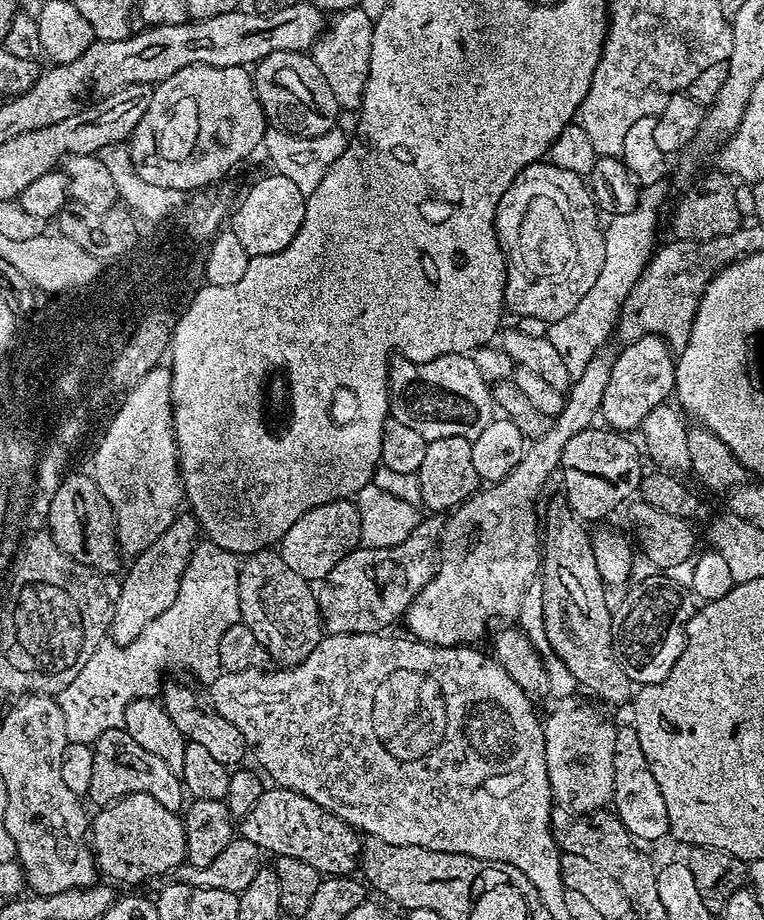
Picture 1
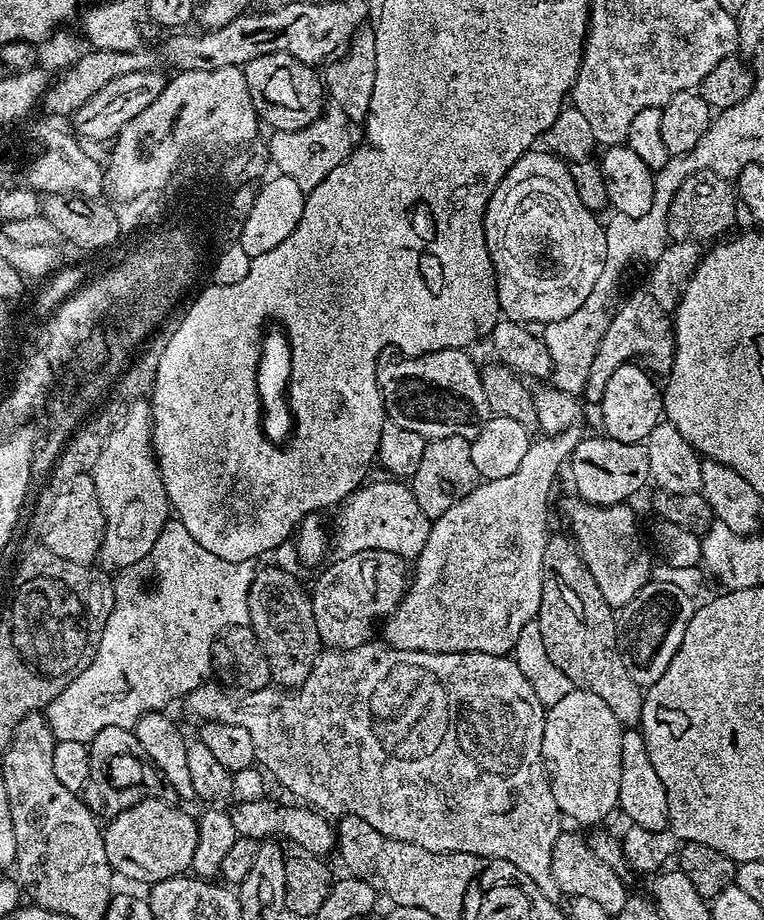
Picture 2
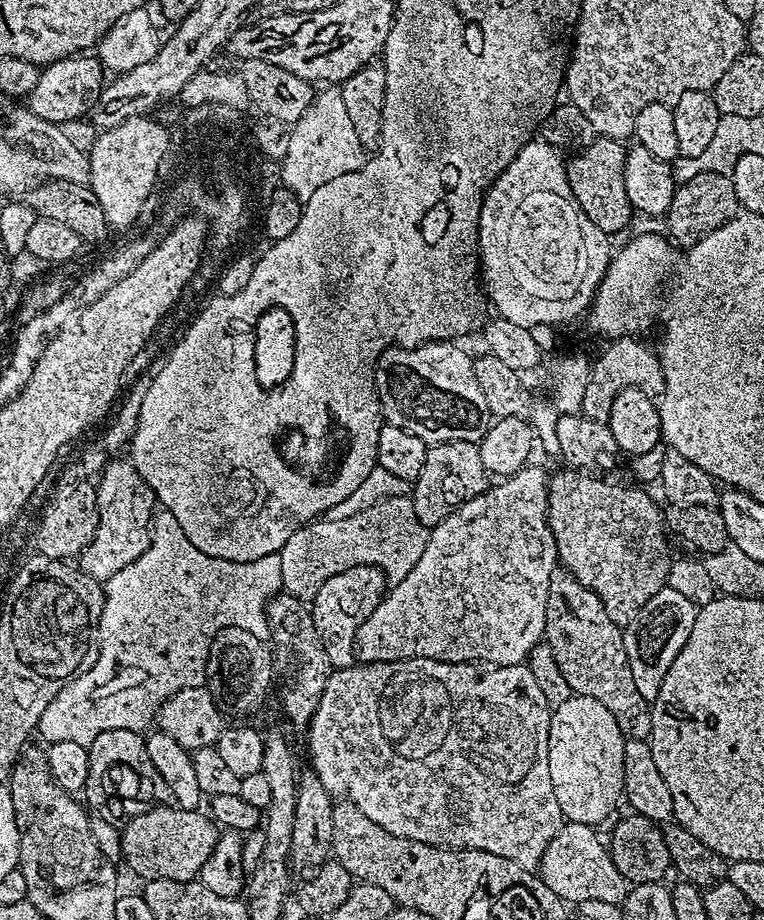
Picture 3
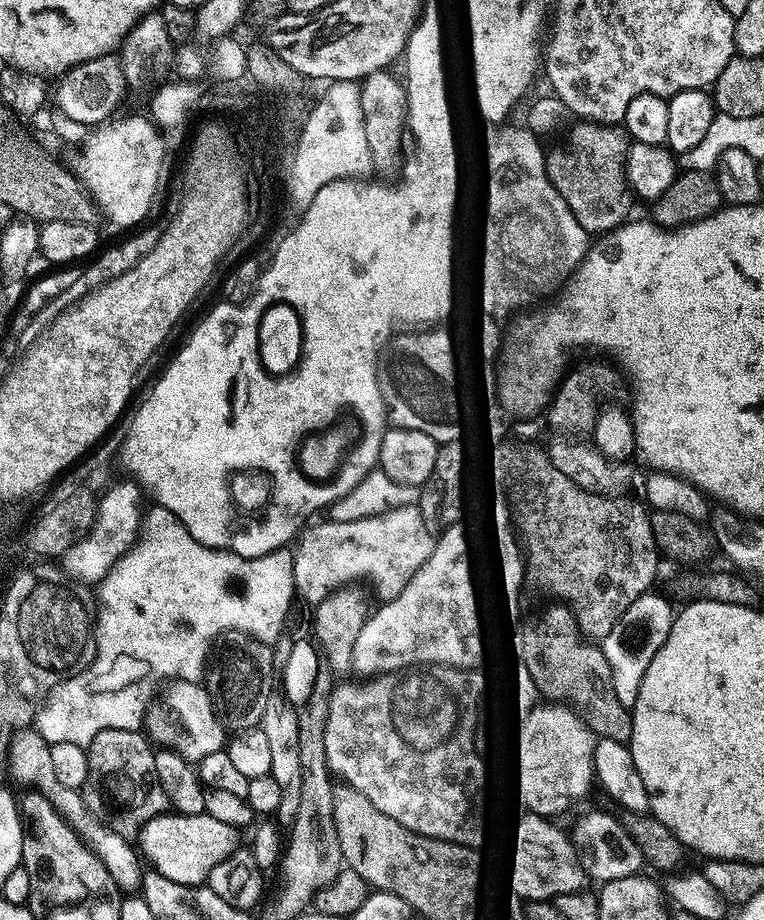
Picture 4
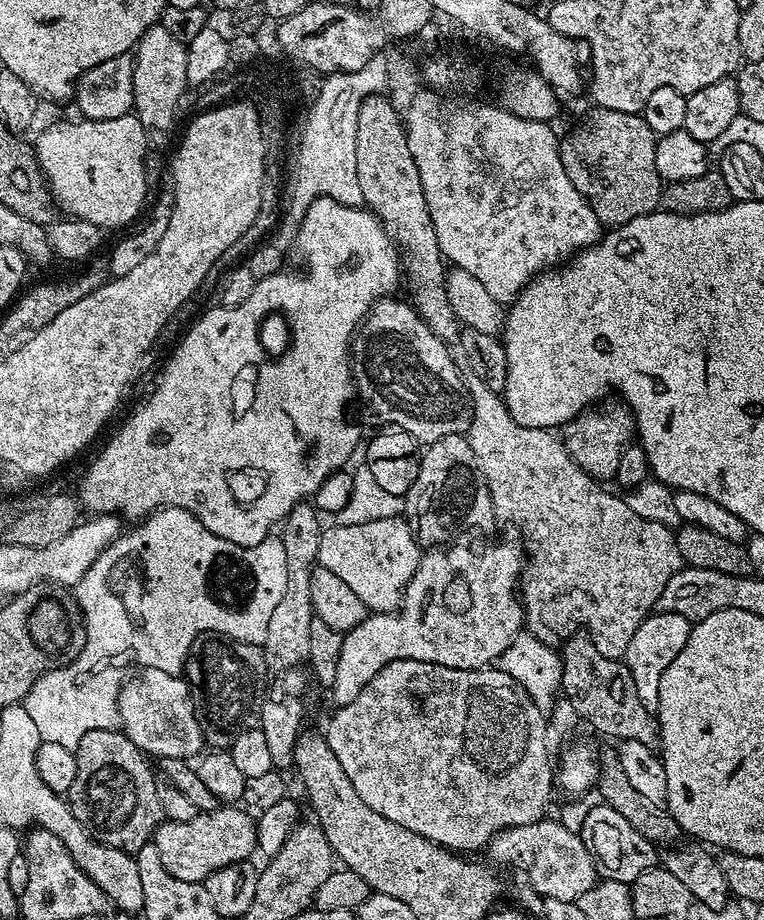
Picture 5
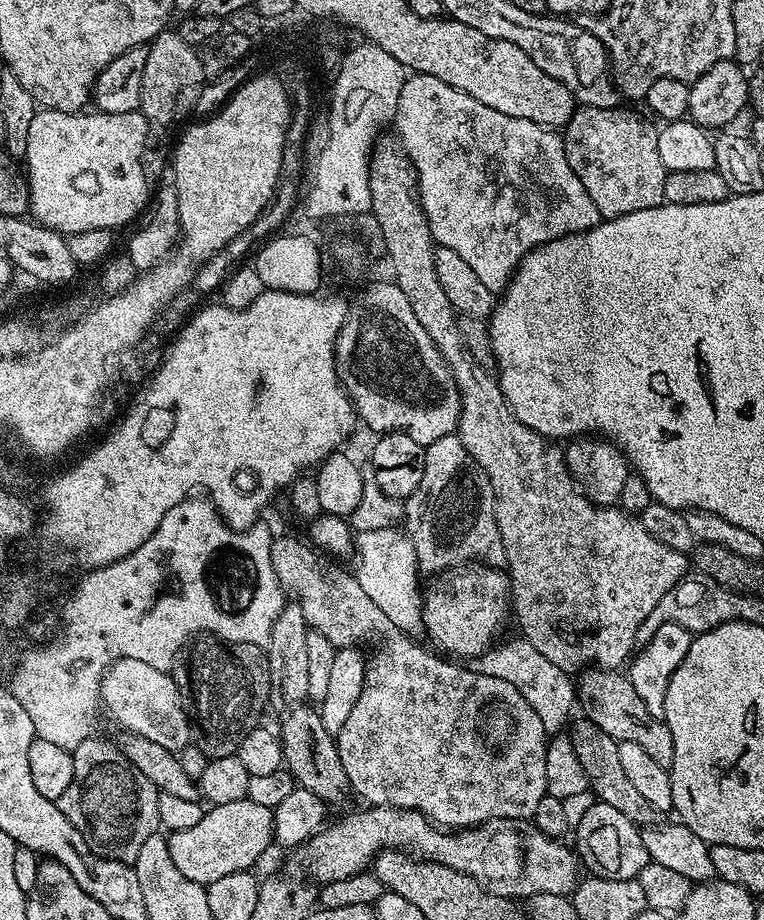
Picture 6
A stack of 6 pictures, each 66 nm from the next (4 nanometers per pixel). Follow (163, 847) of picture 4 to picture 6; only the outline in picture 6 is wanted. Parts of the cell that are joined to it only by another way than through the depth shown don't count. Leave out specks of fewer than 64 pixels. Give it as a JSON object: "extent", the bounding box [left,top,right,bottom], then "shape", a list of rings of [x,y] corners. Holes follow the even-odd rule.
{"extent":[167,798,273,886],"shape":[[[247,798],[209,807],[202,822],[167,837],[170,858],[190,882],[205,886],[226,878],[226,874],[247,872],[268,847],[273,847],[272,819],[273,809]]]}

